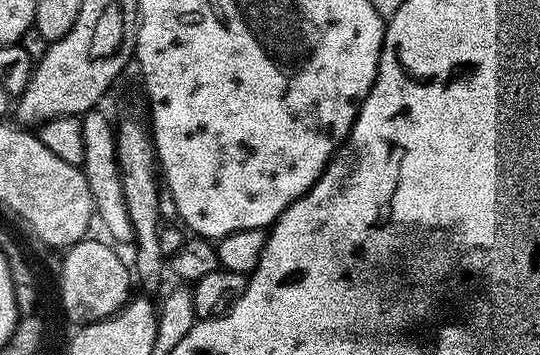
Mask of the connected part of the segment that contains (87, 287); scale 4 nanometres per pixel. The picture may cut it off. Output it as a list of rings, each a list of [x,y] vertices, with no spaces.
[[[92,236],[85,237],[83,242],[75,242],[67,247],[65,254],[68,255],[60,266],[60,302],[64,305],[65,316],[75,324],[109,318],[127,304],[133,293],[134,278],[129,263],[127,266],[111,250],[113,247],[107,241],[104,242],[95,242]]]

